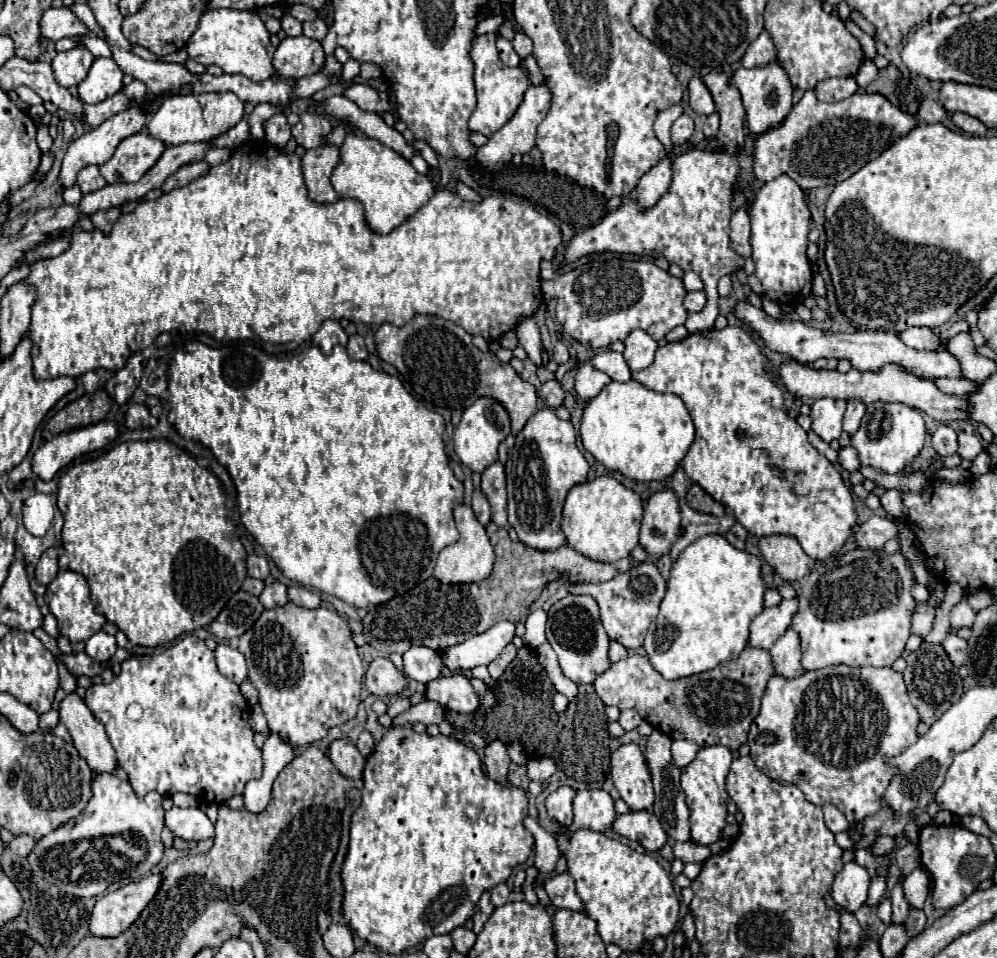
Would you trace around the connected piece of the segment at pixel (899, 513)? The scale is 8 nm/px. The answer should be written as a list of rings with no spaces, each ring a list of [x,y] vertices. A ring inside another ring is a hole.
[[[886,490],[880,496],[880,504],[884,508],[886,514],[894,516],[894,518],[902,518],[904,516],[904,506],[900,502],[900,490]]]

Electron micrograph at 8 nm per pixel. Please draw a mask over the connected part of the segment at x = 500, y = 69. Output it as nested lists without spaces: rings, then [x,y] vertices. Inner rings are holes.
[[[484,34],[484,36],[476,36],[472,42],[472,50],[470,50],[470,58],[474,64],[474,82],[476,82],[476,110],[472,112],[470,118],[474,118],[474,132],[480,132],[484,136],[492,136],[494,132],[498,132],[518,110],[522,96],[528,88],[528,74],[522,68],[508,68],[500,64],[498,58],[498,50],[496,50],[496,42],[494,42],[494,34]]]

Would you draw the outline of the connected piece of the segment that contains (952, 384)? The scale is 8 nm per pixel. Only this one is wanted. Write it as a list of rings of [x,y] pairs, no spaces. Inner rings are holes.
[[[956,378],[956,380],[934,380],[936,386],[942,392],[950,392],[950,394],[974,394],[978,390],[980,384],[974,384],[972,380],[964,380],[964,378]]]

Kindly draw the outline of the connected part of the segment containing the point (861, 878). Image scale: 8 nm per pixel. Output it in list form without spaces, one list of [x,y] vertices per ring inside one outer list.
[[[848,862],[842,868],[842,872],[836,874],[830,894],[840,910],[854,914],[866,902],[868,886],[870,886],[870,880],[868,880],[866,868],[860,868],[858,864]]]

